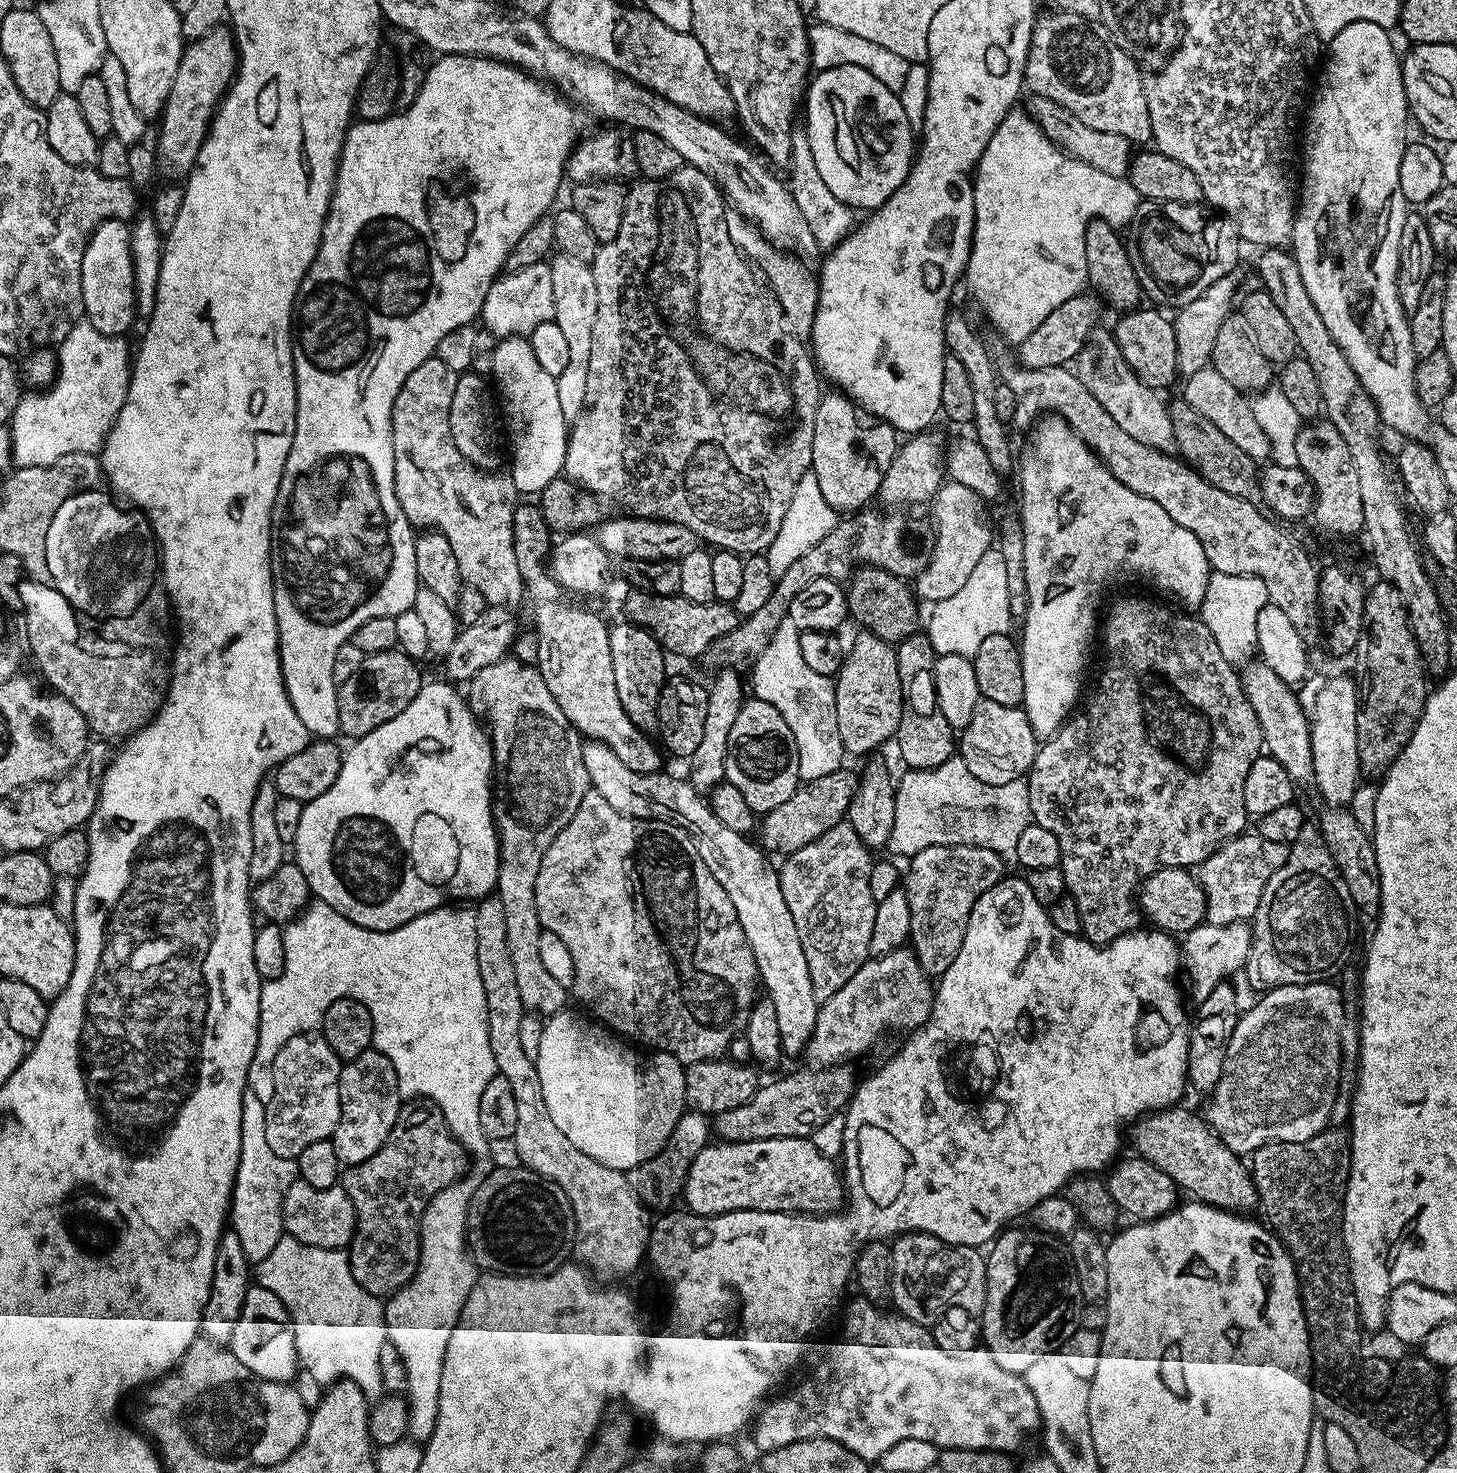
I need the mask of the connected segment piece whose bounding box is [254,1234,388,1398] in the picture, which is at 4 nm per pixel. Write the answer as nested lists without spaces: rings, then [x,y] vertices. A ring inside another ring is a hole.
[[[285,1234],[278,1246],[274,1246],[274,1250],[270,1250],[270,1254],[266,1254],[266,1258],[255,1265],[254,1280],[259,1287],[278,1294],[286,1306],[288,1317],[292,1319],[296,1359],[303,1371],[314,1374],[314,1378],[318,1378],[318,1382],[325,1386],[335,1384],[338,1380],[354,1382],[368,1398],[379,1397],[384,1392],[382,1374],[378,1370],[378,1354],[382,1354],[382,1346],[388,1343],[384,1304],[381,1297],[372,1296],[358,1286],[350,1270],[347,1251],[306,1246],[306,1242],[298,1242],[293,1236]]]

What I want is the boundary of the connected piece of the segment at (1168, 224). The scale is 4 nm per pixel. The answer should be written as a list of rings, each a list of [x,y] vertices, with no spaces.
[[[1145,200],[1133,216],[1136,237],[1130,240],[1128,253],[1144,296],[1152,299],[1149,301],[1153,305],[1179,310],[1194,302],[1206,286],[1214,286],[1218,278],[1229,275],[1240,256],[1242,241],[1236,225],[1227,216],[1213,214],[1200,204]]]

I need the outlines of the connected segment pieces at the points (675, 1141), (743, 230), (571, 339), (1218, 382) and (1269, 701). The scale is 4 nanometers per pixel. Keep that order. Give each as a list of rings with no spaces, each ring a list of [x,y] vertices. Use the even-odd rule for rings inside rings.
[[[685,1111],[684,1115],[678,1118],[678,1126],[674,1126],[666,1146],[662,1146],[662,1150],[654,1154],[654,1158],[634,1166],[626,1173],[634,1194],[644,1203],[645,1208],[668,1210],[675,1205],[672,1204],[675,1200],[681,1199],[690,1166],[694,1158],[698,1158],[698,1154],[710,1143],[713,1132],[713,1125],[704,1113]]]
[[[726,211],[726,230],[730,234],[730,242],[734,242],[734,246],[740,249],[761,273],[764,271],[768,275],[767,283],[782,306],[784,321],[787,322],[790,331],[801,338],[811,337],[816,317],[816,303],[820,297],[818,280],[813,269],[811,272],[802,261],[795,260],[795,258],[800,259],[795,255],[783,256],[782,253],[776,252],[780,251],[777,245],[761,234],[760,229],[746,219],[741,212]]]
[[[563,254],[553,255],[550,263],[550,282],[554,282],[555,322],[570,349],[570,362],[566,362],[566,370],[556,377],[558,403],[562,405],[564,419],[571,422],[586,402],[586,374],[590,370],[590,337],[594,334],[594,317],[598,314],[598,286],[594,286],[591,264],[578,262],[578,258]]]
[[[1211,366],[1203,368],[1198,370],[1198,374],[1187,377],[1183,383],[1182,399],[1190,406],[1194,406],[1194,410],[1198,410],[1202,418],[1210,418],[1210,422],[1214,422],[1214,426],[1218,426],[1218,430],[1222,430],[1222,434],[1226,434],[1226,438],[1234,442],[1234,446],[1246,450],[1246,454],[1250,454],[1250,458],[1257,462],[1267,461],[1271,457],[1270,438],[1266,438],[1266,430],[1258,426],[1258,418],[1254,418],[1249,397],[1230,386],[1230,382],[1226,382],[1226,378],[1218,374],[1218,370]]]
[[[1263,662],[1249,663],[1243,669],[1242,683],[1250,706],[1254,706],[1254,712],[1258,714],[1267,755],[1282,762],[1282,770],[1286,770],[1286,774],[1290,774],[1290,778],[1297,785],[1311,785],[1314,781],[1314,762],[1310,746],[1312,725],[1309,713],[1300,704],[1293,685],[1282,682],[1282,678],[1278,678],[1278,674],[1274,674],[1274,670],[1270,670],[1270,666]]]

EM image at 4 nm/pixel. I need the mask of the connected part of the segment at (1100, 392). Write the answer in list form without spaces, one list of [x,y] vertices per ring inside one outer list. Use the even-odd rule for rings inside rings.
[[[1104,326],[1097,327],[1089,336],[1076,355],[1074,371],[1082,386],[1086,386],[1086,390],[1090,390],[1098,402],[1102,402],[1106,414],[1110,414],[1110,418],[1114,418],[1114,422],[1118,422],[1118,426],[1130,434],[1130,438],[1142,442],[1142,446],[1157,448],[1159,452],[1171,453],[1175,449],[1174,426],[1170,426],[1168,404],[1160,401],[1161,393],[1157,389],[1146,386],[1138,374],[1134,374],[1126,358],[1122,358],[1122,350],[1109,329],[1107,332]]]

